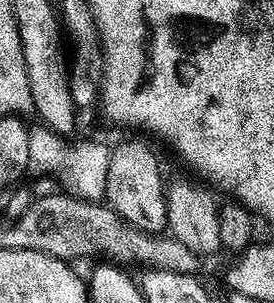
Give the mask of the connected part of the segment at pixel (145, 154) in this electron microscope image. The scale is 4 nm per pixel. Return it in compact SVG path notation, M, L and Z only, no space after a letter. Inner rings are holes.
M131 140L114 149L109 162L106 203L132 228L162 233L167 227L167 194L165 179L159 173L159 160L147 144Z

